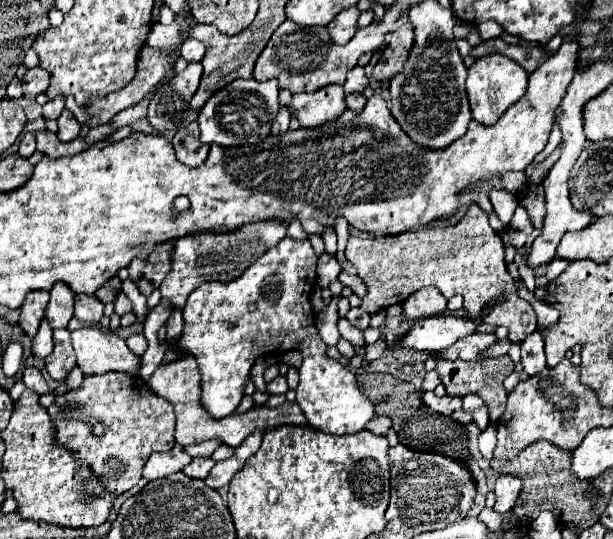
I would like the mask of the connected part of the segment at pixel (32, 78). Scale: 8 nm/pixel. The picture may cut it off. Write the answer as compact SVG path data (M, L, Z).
M29 68L27 74L23 76L23 92L25 92L25 98L35 98L37 94L45 92L47 86L49 86L49 80L51 80L51 74L45 70L45 68Z

